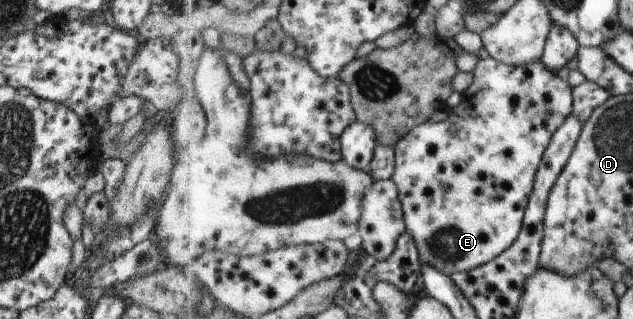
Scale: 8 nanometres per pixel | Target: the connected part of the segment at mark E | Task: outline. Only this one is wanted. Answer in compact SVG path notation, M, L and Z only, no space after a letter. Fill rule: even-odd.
M489 56L485 60L479 61L473 72L474 80L471 87L461 94L460 103L449 111L449 116L446 120L437 123L429 120L421 124L403 137L394 147L396 151L396 166L392 180L400 189L400 198L404 203L408 232L416 239L420 260L423 264L434 265L437 269L450 276L455 272L468 272L472 269L480 268L491 260L495 260L496 257L499 257L515 243L524 228L524 217L528 209L529 200L532 197L537 172L544 161L545 152L549 144L552 143L552 137L556 131L572 115L574 106L571 85L567 81L563 81L561 77L558 77L542 61L533 62L528 66L514 66Z

